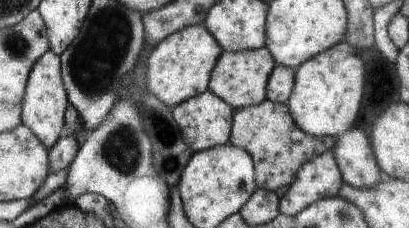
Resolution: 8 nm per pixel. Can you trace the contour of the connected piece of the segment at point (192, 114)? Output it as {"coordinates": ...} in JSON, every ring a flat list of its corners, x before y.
{"coordinates":[[209,89,205,93,190,97,172,108,174,120,177,122,178,127,181,128,183,141,194,152,225,145,229,141,233,113,233,107,229,103,225,103,221,97,217,97]]}

